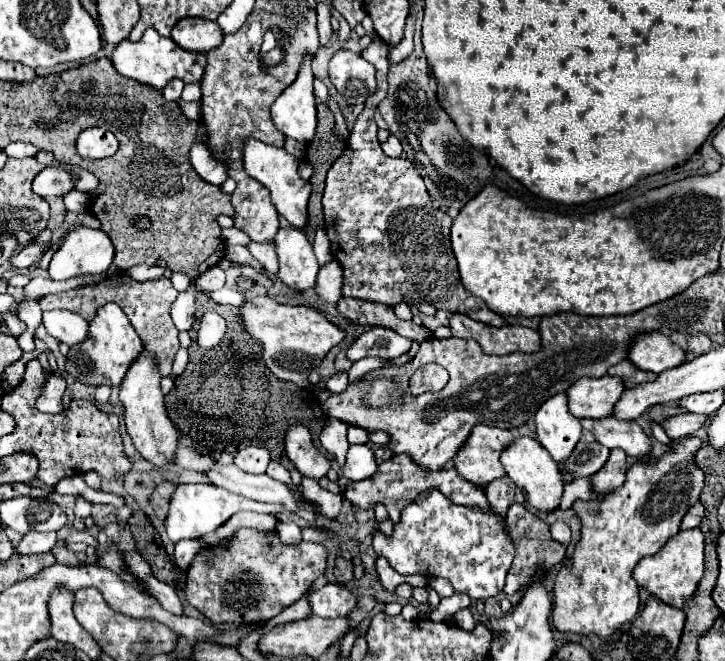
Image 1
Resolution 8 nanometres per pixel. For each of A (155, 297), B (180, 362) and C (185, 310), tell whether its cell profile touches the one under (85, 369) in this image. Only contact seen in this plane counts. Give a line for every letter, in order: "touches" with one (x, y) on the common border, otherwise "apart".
A: touches (126, 317)
B: apart
C: apart

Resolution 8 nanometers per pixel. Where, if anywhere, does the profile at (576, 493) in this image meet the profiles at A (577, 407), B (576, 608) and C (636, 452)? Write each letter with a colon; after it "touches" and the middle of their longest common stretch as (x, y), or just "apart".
A: apart
B: touches (588, 500)
C: apart

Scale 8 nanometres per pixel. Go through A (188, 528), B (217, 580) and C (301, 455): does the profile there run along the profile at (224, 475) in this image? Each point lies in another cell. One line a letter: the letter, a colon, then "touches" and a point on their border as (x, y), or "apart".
A: touches (227, 489)
B: apart
C: apart

